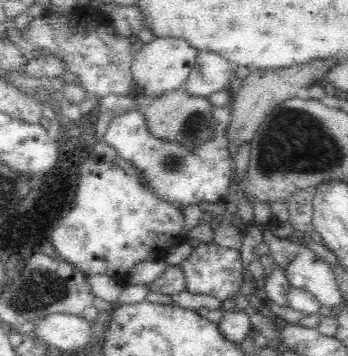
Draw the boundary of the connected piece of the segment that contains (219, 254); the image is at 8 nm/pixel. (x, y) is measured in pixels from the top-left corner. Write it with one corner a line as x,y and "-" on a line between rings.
214,242
200,243
194,247
190,256
179,265
184,271
186,291
192,294
208,294
221,301
233,299
239,292
246,268
242,265
240,251
233,248
222,248

